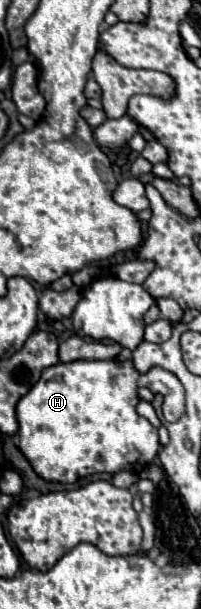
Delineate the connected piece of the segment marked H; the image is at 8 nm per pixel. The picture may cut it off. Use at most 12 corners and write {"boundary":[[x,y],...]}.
{"boundary":[[74,361],[18,401],[20,451],[46,481],[140,473],[158,429],[138,387],[180,419],[162,367]]}

